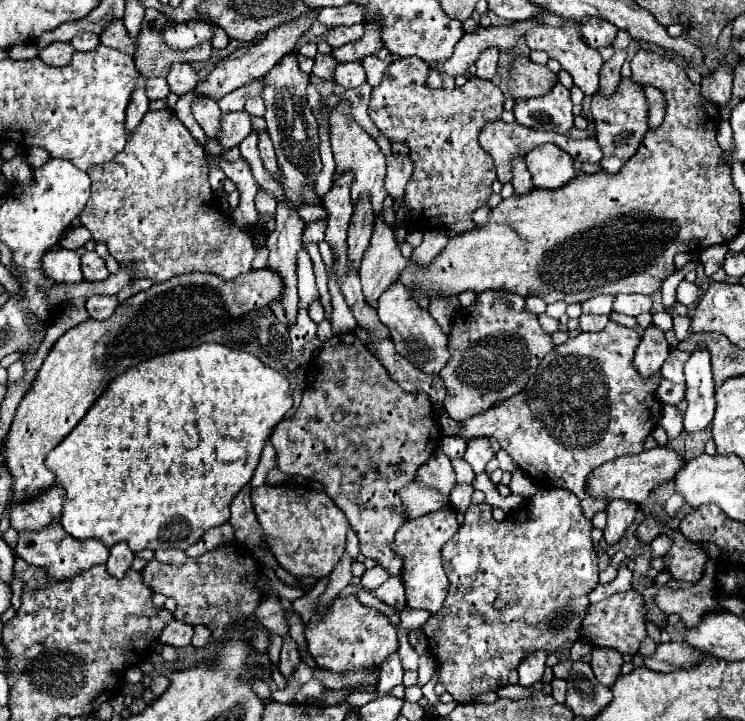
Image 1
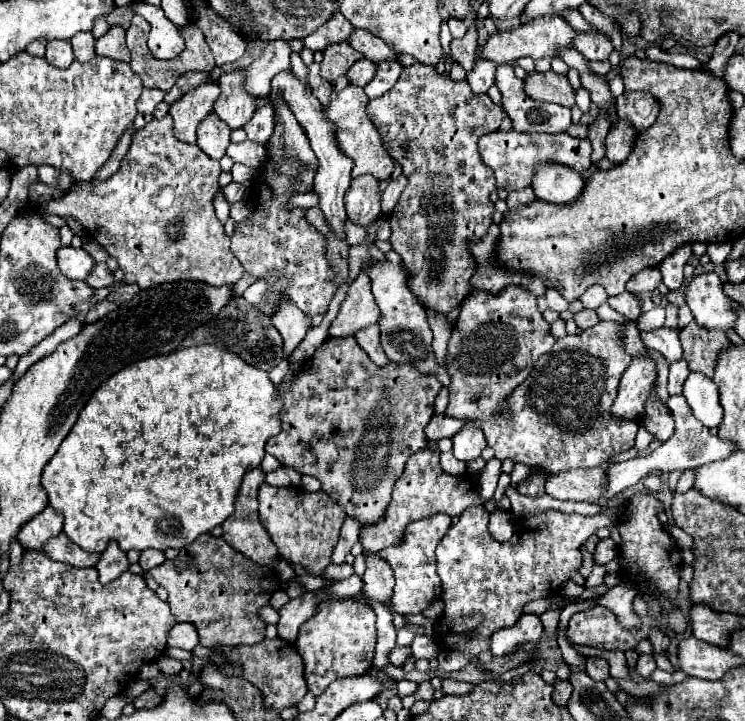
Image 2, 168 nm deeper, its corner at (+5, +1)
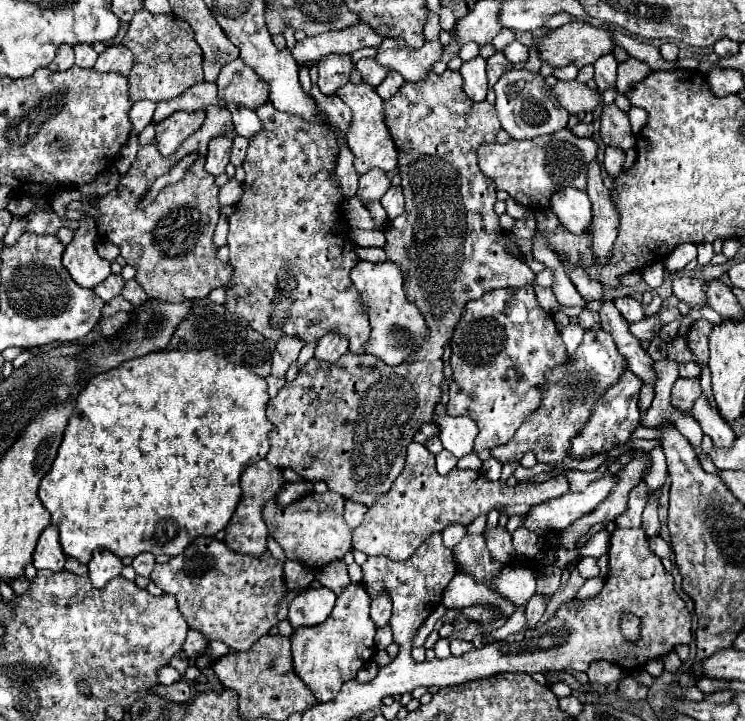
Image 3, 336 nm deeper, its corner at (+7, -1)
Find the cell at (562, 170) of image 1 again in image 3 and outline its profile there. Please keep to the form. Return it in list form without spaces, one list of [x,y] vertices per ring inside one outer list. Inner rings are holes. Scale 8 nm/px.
[[[562,188],[556,192],[556,196],[552,196],[550,210],[572,234],[588,234],[592,224],[592,204],[586,192],[578,192],[576,188]]]

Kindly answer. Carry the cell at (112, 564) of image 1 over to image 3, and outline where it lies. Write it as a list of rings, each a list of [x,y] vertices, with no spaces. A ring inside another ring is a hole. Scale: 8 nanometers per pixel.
[[[96,550],[92,560],[88,562],[88,568],[90,568],[92,586],[102,588],[106,582],[120,576],[122,562],[118,556],[112,556],[112,552],[108,552],[108,550]]]

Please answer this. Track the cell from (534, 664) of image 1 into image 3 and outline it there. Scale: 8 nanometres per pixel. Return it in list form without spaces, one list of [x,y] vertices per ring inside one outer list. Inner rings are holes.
[[[534,594],[532,600],[526,604],[526,618],[528,618],[530,628],[534,628],[538,624],[538,620],[542,618],[546,604],[548,604],[548,596],[544,596],[544,594]]]

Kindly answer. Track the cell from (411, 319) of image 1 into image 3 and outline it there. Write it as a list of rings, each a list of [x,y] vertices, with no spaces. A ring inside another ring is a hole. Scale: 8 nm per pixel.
[[[362,260],[352,268],[350,280],[356,286],[360,294],[360,302],[368,308],[368,316],[370,316],[372,334],[364,346],[364,354],[372,354],[390,366],[404,362],[426,340],[428,328],[416,304],[408,302],[404,294],[400,268],[396,268],[396,264],[388,260],[378,262],[378,264]]]

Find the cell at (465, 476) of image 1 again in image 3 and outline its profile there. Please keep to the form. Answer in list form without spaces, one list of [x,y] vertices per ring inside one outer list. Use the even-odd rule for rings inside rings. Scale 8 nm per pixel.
[[[442,450],[440,454],[436,454],[436,470],[438,470],[438,474],[448,474],[454,466],[456,466],[456,456],[452,452]]]

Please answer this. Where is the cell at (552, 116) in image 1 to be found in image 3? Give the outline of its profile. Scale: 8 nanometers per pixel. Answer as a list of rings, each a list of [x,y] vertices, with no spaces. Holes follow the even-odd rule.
[[[510,70],[496,82],[494,92],[496,92],[498,120],[514,140],[530,140],[566,128],[570,114],[552,100],[548,88],[550,86],[544,82],[544,76],[540,72],[528,72],[528,70]]]

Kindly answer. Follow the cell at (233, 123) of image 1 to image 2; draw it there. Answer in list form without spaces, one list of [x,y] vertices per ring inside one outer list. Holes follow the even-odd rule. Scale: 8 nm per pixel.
[[[232,72],[220,76],[218,84],[222,86],[222,94],[214,104],[214,114],[230,126],[230,130],[242,128],[254,114],[254,100],[246,90],[242,90],[244,72]]]

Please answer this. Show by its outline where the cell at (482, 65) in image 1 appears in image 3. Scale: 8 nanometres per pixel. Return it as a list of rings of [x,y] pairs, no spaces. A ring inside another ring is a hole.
[[[482,56],[468,60],[462,64],[460,74],[464,78],[464,92],[470,100],[484,100],[488,94],[488,80],[486,80],[486,60]]]

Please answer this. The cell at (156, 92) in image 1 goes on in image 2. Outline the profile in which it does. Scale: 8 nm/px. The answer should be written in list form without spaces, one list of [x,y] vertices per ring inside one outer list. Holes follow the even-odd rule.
[[[144,88],[142,90],[142,96],[138,98],[138,112],[142,114],[152,114],[156,104],[162,102],[164,98],[164,92],[158,90],[158,88]]]

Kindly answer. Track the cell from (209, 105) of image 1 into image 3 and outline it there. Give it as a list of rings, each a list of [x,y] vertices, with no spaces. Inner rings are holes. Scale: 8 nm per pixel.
[[[216,136],[210,144],[208,144],[208,156],[206,156],[206,170],[212,176],[220,176],[224,174],[224,168],[230,160],[230,148],[232,148],[232,140],[228,140],[226,136]]]

